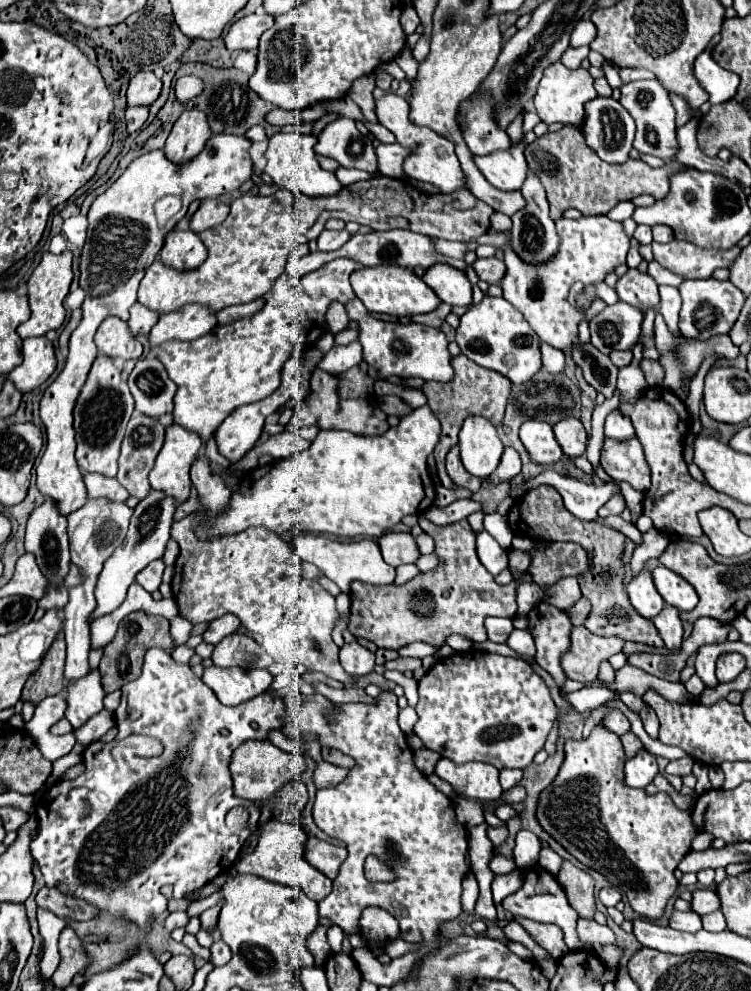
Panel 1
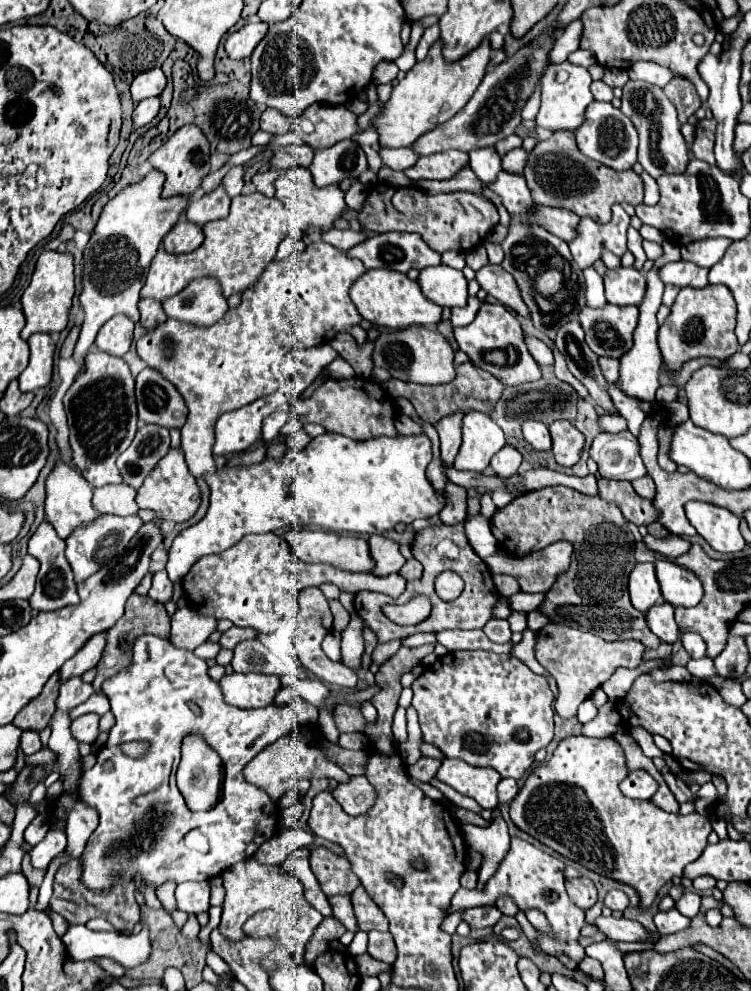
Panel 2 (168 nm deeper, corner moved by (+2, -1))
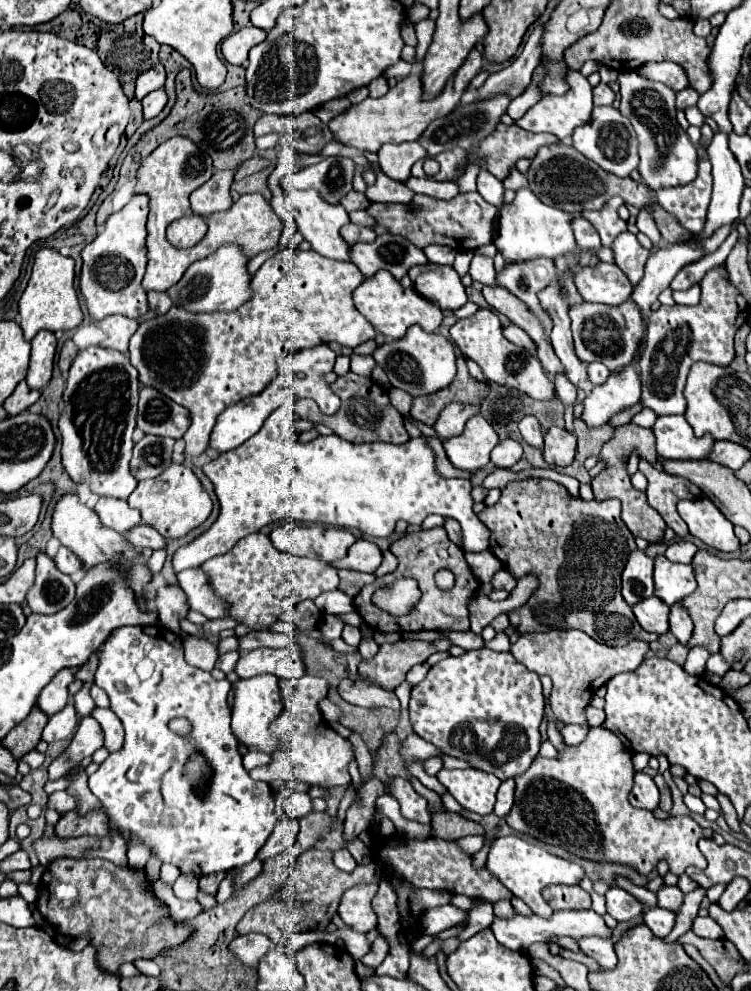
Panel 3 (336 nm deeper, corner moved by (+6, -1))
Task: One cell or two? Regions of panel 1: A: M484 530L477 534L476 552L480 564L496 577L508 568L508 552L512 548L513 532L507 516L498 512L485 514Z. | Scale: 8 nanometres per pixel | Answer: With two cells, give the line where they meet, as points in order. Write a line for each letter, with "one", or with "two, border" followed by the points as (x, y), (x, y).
A: two, border (484, 530), (496, 541), (507, 552)

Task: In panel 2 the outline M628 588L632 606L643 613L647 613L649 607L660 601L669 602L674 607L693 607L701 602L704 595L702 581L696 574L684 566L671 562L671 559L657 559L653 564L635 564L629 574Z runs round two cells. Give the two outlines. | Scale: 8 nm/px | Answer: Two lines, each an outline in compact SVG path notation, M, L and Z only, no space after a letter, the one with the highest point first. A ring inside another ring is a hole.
M657 559L655 572L663 601L674 607L693 607L701 602L704 595L702 581L688 568L671 559Z
M655 563L635 564L629 574L628 588L632 606L639 612L647 613L649 607L663 601L656 577Z

